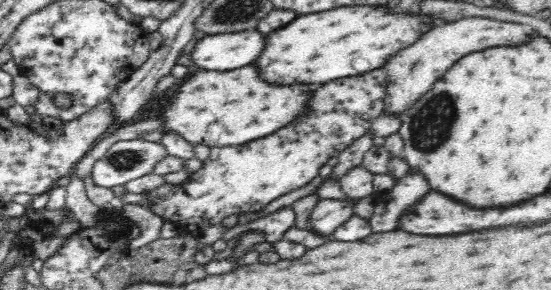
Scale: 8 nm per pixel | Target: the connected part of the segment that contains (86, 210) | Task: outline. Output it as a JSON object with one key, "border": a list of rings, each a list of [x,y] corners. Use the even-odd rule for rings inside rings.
{"border":[[[73,172],[69,175],[69,182],[64,186],[66,192],[66,207],[73,212],[80,222],[80,226],[87,228],[99,222],[98,213],[101,208],[91,203],[87,192],[85,192],[85,185],[83,185],[83,178],[79,178]]]}

